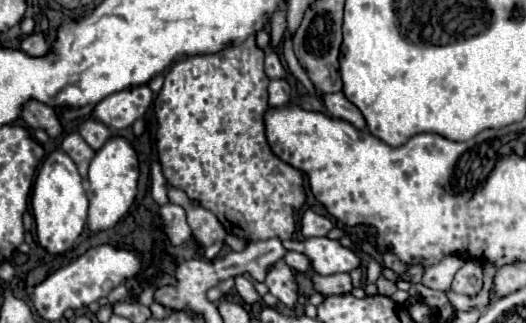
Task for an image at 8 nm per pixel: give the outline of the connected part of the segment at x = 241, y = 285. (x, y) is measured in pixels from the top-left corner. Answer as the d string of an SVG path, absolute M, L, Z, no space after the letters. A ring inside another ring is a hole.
M236 276L236 290L238 290L238 294L240 294L246 302L250 302L250 304L252 304L252 302L260 302L260 296L256 294L252 282L246 280L244 276Z

